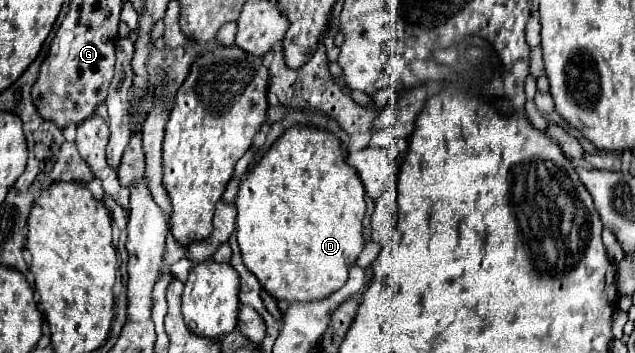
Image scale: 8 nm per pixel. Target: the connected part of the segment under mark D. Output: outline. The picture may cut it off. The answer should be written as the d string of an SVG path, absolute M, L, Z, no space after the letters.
M290 127L270 151L254 165L236 195L236 239L244 265L256 275L262 289L276 301L320 301L338 291L350 265L358 259L362 239L362 219L366 213L364 185L346 163L340 141L316 127Z

